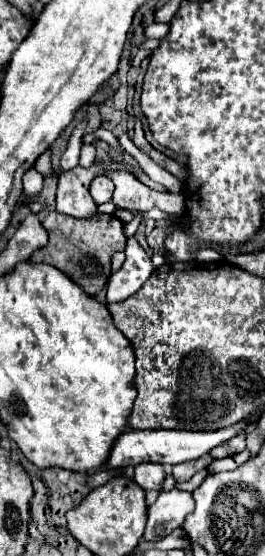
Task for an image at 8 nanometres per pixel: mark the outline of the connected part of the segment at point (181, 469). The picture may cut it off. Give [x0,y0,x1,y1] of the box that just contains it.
[173,454,211,482]

